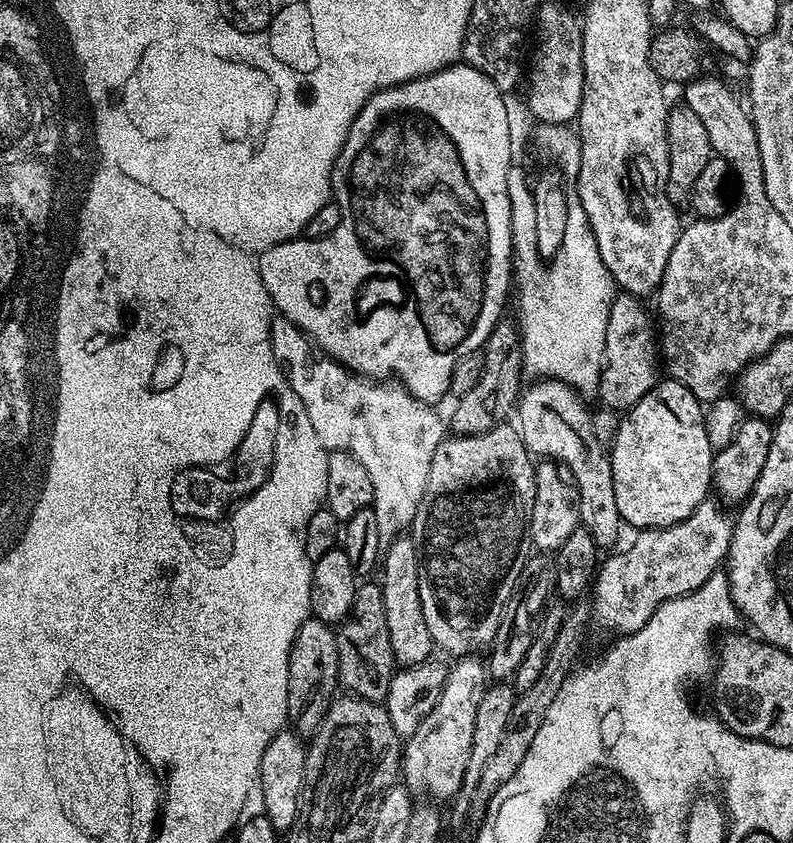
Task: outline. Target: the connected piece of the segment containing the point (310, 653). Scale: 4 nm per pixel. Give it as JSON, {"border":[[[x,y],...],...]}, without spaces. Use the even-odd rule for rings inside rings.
{"border":[[[310,616],[299,627],[298,634],[291,644],[287,676],[288,721],[299,735],[313,735],[324,721],[324,716],[337,695],[339,677],[335,629],[320,619]]]}

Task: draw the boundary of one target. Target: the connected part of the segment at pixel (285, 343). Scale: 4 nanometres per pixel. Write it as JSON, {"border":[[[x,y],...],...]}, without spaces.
{"border":[[[273,319],[270,338],[272,339],[272,349],[276,355],[276,359],[286,373],[287,387],[296,396],[299,407],[306,410],[306,414],[310,418],[310,426],[314,426],[314,434],[318,434],[318,442],[328,452],[348,452],[354,458],[358,458],[358,462],[362,462],[362,466],[366,466],[366,470],[370,474],[370,482],[374,482],[374,511],[378,518],[378,542],[380,543],[381,549],[385,550],[389,548],[399,536],[405,535],[405,533],[411,529],[414,518],[418,514],[418,506],[422,502],[422,494],[426,494],[426,482],[430,478],[430,462],[434,458],[434,450],[438,450],[438,446],[446,438],[445,421],[444,424],[440,421],[439,414],[435,412],[437,409],[433,407],[433,405],[428,404],[425,400],[419,400],[414,394],[410,394],[403,384],[399,382],[377,382],[357,373],[349,372],[343,364],[332,359],[332,357],[329,356],[327,352],[321,350],[321,348],[317,348],[301,328],[294,326],[286,319]]]}

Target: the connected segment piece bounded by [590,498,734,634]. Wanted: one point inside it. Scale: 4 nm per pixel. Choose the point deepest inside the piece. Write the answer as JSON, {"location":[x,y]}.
{"location":[662,564]}

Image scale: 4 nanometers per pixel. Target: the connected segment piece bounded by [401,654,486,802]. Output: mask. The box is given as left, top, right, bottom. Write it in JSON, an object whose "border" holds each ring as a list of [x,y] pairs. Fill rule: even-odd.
{"border":[[[479,655],[461,656],[449,667],[446,686],[434,710],[422,718],[418,730],[407,737],[402,750],[402,778],[409,791],[427,794],[440,802],[461,793],[473,748],[474,717],[485,687],[486,664]]]}

